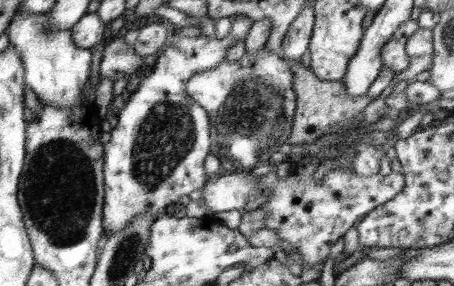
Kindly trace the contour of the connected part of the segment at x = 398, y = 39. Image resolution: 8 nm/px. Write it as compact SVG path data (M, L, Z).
M410 18L398 28L396 34L390 39L390 42L384 43L381 53L383 61L382 68L390 68L391 70L397 71L397 73L407 68L410 63L410 58L405 48L406 40L418 28L418 22Z

